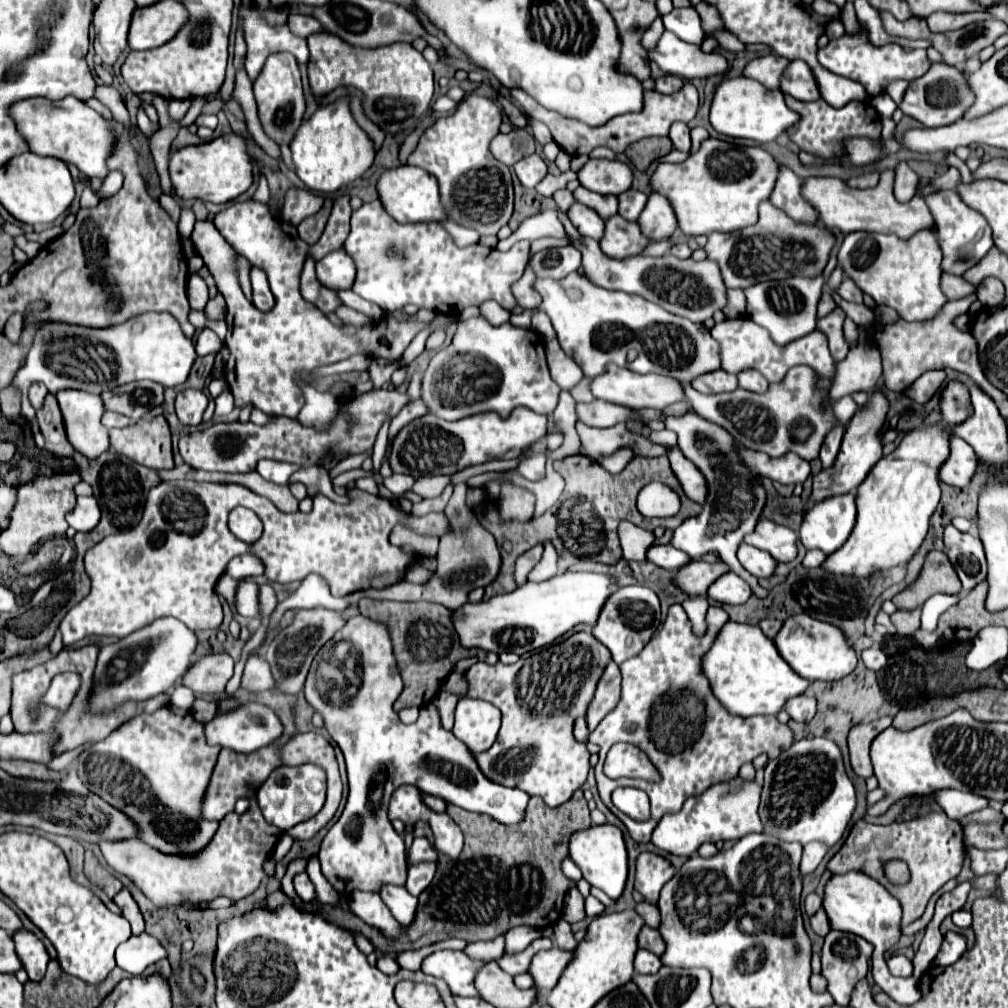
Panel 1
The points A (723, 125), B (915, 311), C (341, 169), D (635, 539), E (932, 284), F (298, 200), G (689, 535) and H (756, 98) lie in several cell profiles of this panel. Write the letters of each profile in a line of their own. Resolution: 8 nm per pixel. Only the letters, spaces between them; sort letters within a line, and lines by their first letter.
A H
B E
C
D
F
G

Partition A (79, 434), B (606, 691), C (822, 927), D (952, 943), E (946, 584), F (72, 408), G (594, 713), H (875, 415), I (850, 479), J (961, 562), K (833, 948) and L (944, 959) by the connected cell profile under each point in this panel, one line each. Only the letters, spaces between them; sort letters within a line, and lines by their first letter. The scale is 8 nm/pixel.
A F
B G
C
D L
E
H I
J
K

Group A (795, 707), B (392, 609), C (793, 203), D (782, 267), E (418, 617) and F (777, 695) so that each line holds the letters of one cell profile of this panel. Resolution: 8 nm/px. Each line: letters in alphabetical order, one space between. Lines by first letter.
A
B E
C
D
F

